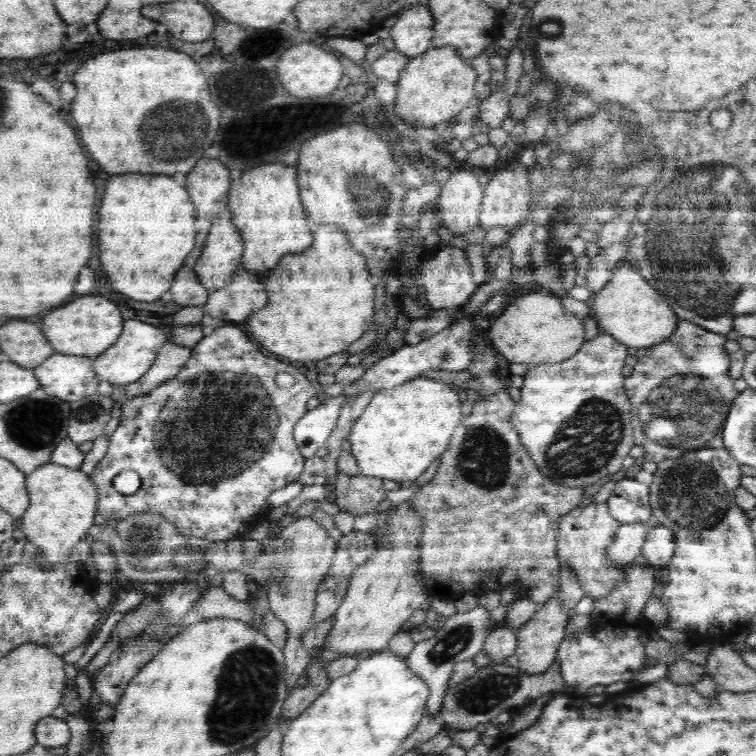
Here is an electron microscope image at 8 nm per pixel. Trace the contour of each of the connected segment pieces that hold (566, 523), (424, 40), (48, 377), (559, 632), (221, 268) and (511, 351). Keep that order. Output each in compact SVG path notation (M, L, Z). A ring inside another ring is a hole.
M595 501L567 512L559 522L555 546L559 565L566 565L576 573L584 596L593 602L608 596L610 590L614 590L624 580L627 565L613 566L606 552L620 526L622 523L612 517L607 502Z
M419 4L404 9L397 18L390 32L396 50L412 58L432 48L434 22L428 6Z
M54 354L34 368L34 375L46 393L66 402L80 401L98 390L100 377L94 372L93 359Z
M556 598L548 600L536 614L532 616L532 620L528 620L522 628L518 628L517 647L515 655L519 660L519 668L528 674L542 674L546 672L549 666L554 664L557 658L560 642L564 640L565 628L568 624L570 613L565 611Z
M231 219L216 223L209 230L206 246L196 264L198 281L210 290L226 286L241 268L244 241Z
M543 288L520 289L510 296L502 314L492 319L488 341L509 364L556 364L580 350L585 342L584 322L564 310L561 297Z

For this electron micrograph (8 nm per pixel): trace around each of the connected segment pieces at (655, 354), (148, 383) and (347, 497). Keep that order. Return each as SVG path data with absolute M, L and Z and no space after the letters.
M679 320L670 338L660 344L637 350L637 363L633 372L624 378L624 386L631 406L635 444L646 451L646 461L658 466L667 459L674 459L688 451L725 448L724 422L733 400L739 394L735 389L734 379L729 377L731 358L723 347L726 341L724 333L712 332L694 322Z
M168 341L158 351L156 360L140 380L126 385L127 397L121 401L124 404L129 398L150 392L159 384L174 378L183 366L190 360L192 348L183 347Z
M342 472L336 476L335 486L328 489L328 493L340 511L350 511L354 515L376 513L380 502L387 498L382 478L349 476Z

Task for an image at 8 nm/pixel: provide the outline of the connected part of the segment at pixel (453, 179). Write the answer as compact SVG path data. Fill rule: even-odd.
M452 171L436 199L436 214L442 225L460 236L480 226L484 189L472 171Z

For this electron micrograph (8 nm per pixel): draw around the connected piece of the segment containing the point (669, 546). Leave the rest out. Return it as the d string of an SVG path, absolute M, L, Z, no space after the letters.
M662 525L654 526L646 536L646 542L642 546L642 555L648 559L652 566L666 567L675 556L676 543L674 540L676 537L672 535L670 529Z

